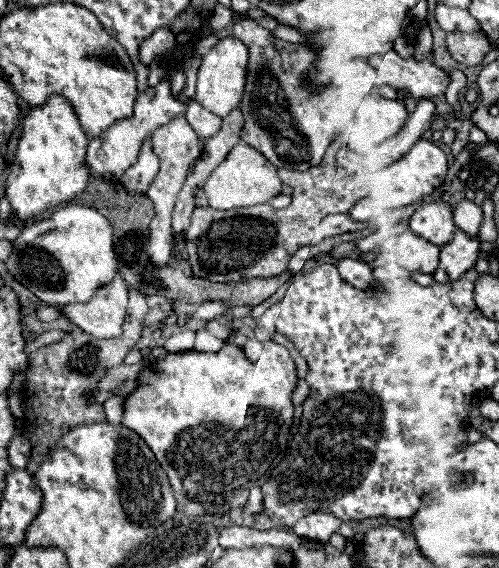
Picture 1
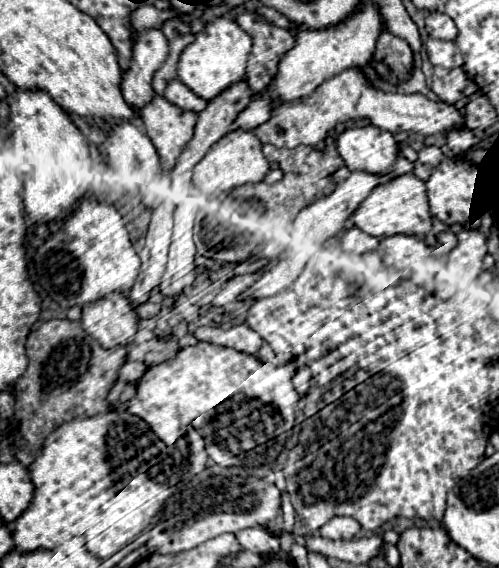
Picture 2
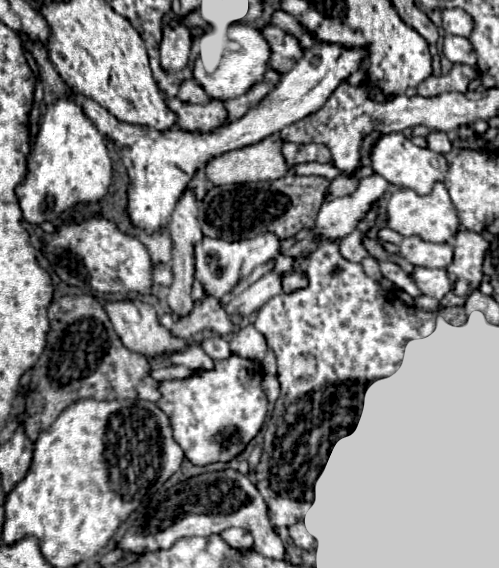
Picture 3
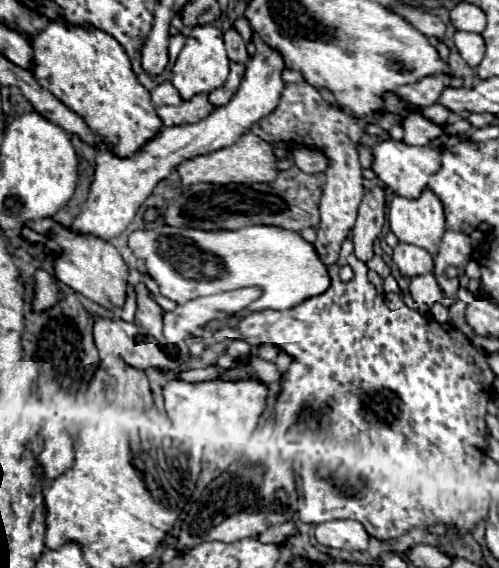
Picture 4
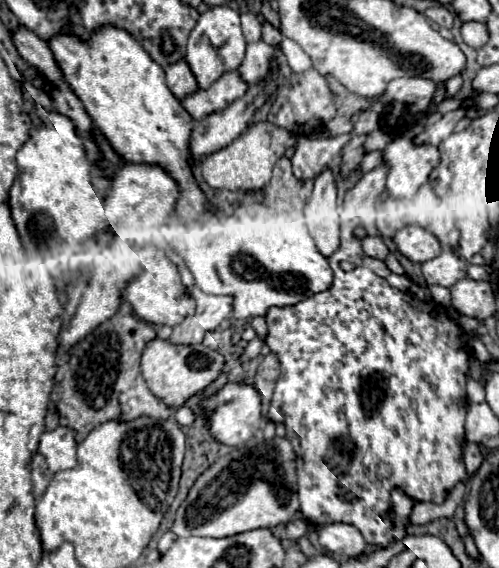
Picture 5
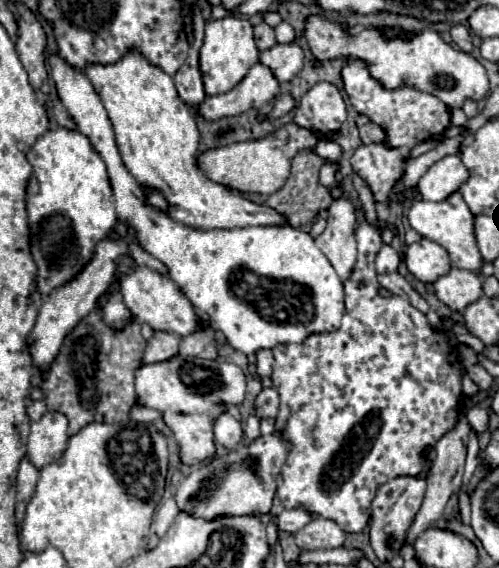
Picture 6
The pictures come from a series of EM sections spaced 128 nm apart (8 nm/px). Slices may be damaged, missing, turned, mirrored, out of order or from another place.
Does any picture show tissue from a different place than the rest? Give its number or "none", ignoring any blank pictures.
none

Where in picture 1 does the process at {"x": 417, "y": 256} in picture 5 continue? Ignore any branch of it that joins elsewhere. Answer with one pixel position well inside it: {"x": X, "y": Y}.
{"x": 433, "y": 222}

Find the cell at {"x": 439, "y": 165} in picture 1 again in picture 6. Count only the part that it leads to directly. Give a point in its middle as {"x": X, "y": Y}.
{"x": 451, "y": 224}

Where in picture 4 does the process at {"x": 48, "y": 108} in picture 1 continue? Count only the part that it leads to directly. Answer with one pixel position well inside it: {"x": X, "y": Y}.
{"x": 37, "y": 174}

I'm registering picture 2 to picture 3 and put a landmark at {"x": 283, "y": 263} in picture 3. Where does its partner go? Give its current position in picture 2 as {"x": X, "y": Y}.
{"x": 278, "y": 268}

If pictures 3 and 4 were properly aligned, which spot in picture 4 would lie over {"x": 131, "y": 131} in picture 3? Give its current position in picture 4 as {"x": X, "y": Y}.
{"x": 100, "y": 131}

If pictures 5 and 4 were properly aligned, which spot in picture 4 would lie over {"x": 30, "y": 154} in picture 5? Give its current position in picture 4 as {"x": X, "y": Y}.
{"x": 11, "y": 148}

